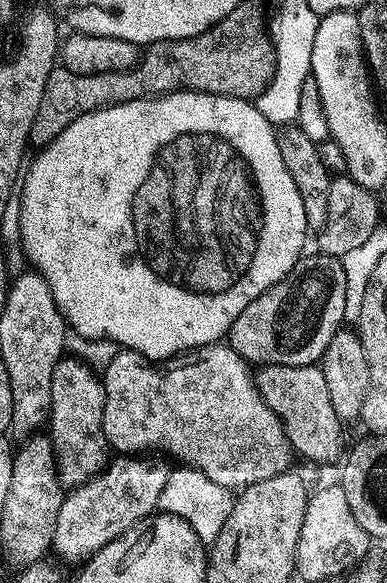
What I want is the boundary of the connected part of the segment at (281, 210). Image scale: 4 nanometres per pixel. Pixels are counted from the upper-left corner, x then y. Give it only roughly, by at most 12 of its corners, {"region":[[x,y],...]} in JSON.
{"region":[[256,103],[75,118],[19,184],[66,325],[224,341],[306,251]]}

